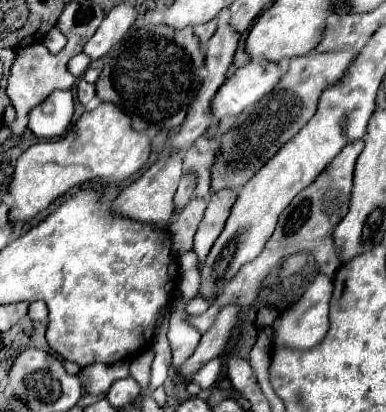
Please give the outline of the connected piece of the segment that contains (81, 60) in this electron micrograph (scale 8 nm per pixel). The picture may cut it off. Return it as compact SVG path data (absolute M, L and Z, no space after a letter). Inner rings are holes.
M78 54L78 56L70 58L70 62L68 62L68 72L74 74L76 78L80 78L80 76L86 72L88 64L90 64L90 58L88 58L86 54Z

